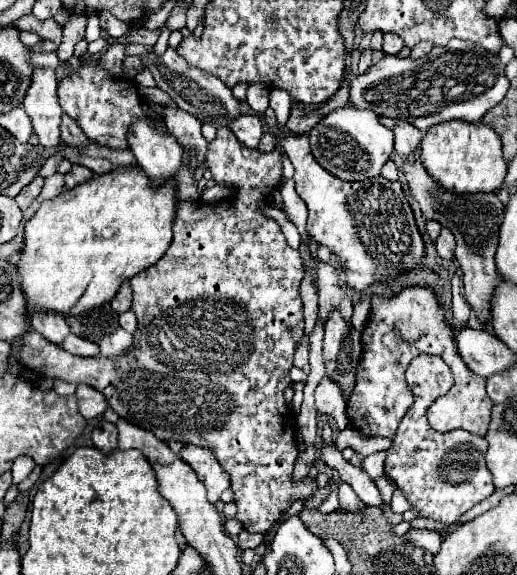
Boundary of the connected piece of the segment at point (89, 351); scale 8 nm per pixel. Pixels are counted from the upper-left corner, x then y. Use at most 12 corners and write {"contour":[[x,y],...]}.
{"contour":[[74,334],[64,340],[62,348],[84,358],[100,354],[98,344]]}

